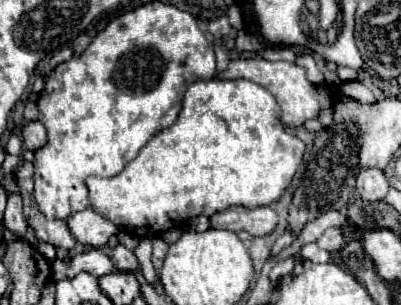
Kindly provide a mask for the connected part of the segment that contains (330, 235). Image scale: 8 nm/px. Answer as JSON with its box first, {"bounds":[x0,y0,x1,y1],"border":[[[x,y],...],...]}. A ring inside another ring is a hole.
{"bounds":[316,229,344,251],"border":[[[326,229],[326,231],[322,233],[322,237],[320,237],[316,243],[318,243],[320,249],[326,249],[326,251],[338,251],[340,245],[344,243],[344,239],[342,239],[340,229]]]}

